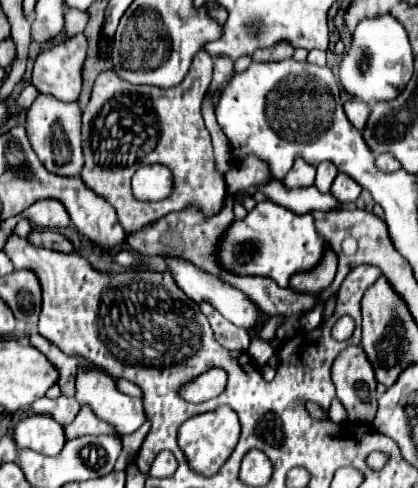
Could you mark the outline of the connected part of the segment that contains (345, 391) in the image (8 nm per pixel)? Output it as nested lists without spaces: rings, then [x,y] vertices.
[[[347,346],[331,366],[337,398],[353,422],[373,422],[377,412],[375,372],[361,346]]]

